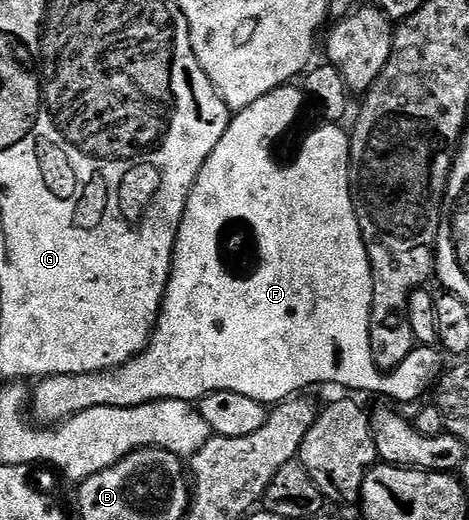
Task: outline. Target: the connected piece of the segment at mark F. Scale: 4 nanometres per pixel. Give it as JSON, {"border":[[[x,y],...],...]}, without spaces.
{"border":[[[284,85],[273,89],[265,97],[261,97],[257,101],[253,101],[253,105],[249,105],[245,110],[238,112],[232,118],[231,123],[225,129],[225,133],[221,137],[221,141],[217,141],[217,149],[213,149],[213,153],[209,153],[209,157],[205,161],[205,165],[201,169],[201,173],[197,177],[197,181],[193,185],[193,189],[189,193],[189,201],[185,205],[185,213],[181,217],[181,225],[177,233],[177,241],[175,242],[175,252],[173,253],[173,261],[171,262],[171,280],[167,283],[167,292],[163,298],[163,304],[159,310],[159,319],[155,322],[155,331],[151,335],[151,339],[147,343],[147,348],[139,355],[135,355],[128,363],[123,363],[120,367],[114,367],[111,371],[98,371],[97,373],[89,373],[88,375],[49,375],[46,379],[38,380],[34,384],[33,390],[30,392],[29,411],[35,414],[34,422],[39,425],[58,425],[66,419],[71,419],[77,413],[85,413],[89,409],[97,409],[98,407],[136,407],[137,405],[145,405],[146,403],[157,403],[160,401],[174,401],[177,399],[185,399],[188,401],[198,401],[204,399],[209,393],[214,391],[228,391],[229,393],[241,393],[245,397],[253,397],[253,401],[264,405],[274,405],[281,403],[285,399],[292,398],[300,393],[306,392],[307,387],[315,387],[318,383],[336,383],[339,387],[348,387],[351,391],[368,391],[371,395],[384,395],[387,399],[392,399],[395,403],[415,403],[418,404],[423,394],[427,390],[432,390],[433,384],[444,374],[443,359],[445,355],[442,350],[433,347],[416,346],[413,353],[409,353],[409,357],[405,357],[405,361],[401,361],[401,365],[397,365],[397,369],[392,371],[383,371],[377,361],[373,361],[373,349],[369,345],[369,325],[371,324],[371,302],[373,301],[373,277],[371,276],[371,266],[369,265],[369,257],[365,249],[365,241],[361,237],[361,229],[357,221],[357,213],[355,206],[351,200],[351,136],[344,128],[339,125],[322,125],[303,144],[299,147],[299,156],[292,161],[288,167],[279,167],[279,163],[275,160],[275,155],[271,150],[275,147],[275,142],[290,129],[295,123],[295,118],[299,115],[299,110],[303,107],[303,99],[305,103],[305,95],[302,90],[299,91],[295,85]]]}

